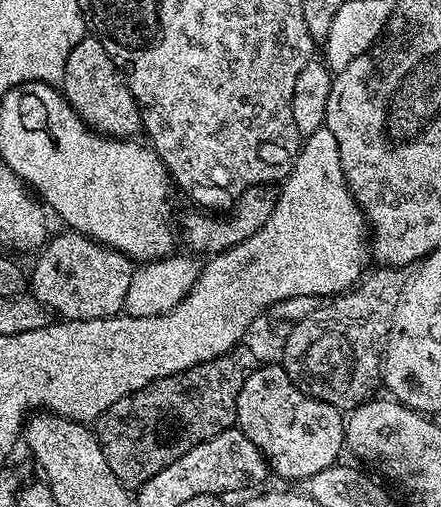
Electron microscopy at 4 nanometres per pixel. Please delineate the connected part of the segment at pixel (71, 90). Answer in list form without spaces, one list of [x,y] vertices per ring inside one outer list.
[[[84,37],[73,45],[73,53],[69,53],[69,61],[65,61],[61,90],[92,131],[113,139],[130,139],[140,134],[143,117],[139,114],[137,101],[98,37]]]

